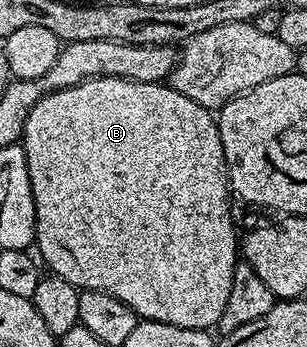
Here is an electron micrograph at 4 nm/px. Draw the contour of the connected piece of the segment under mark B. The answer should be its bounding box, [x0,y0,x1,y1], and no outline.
[21,77,237,331]

